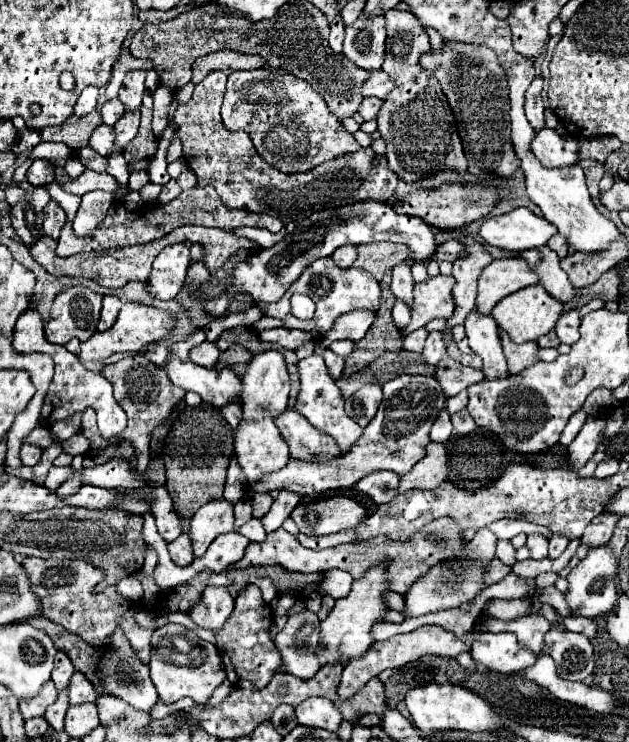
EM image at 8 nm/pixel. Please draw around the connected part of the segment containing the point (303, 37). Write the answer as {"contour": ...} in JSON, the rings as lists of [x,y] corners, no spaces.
{"contour":[[[211,1],[209,5],[193,7],[191,11],[185,11],[171,21],[143,25],[133,35],[129,49],[133,57],[151,59],[155,63],[155,71],[159,73],[161,85],[169,89],[181,89],[185,83],[189,83],[191,67],[203,55],[223,49],[261,55],[269,67],[283,69],[299,79],[305,79],[327,101],[329,109],[333,109],[333,113],[337,113],[337,117],[343,121],[359,109],[363,101],[361,85],[369,79],[369,71],[363,71],[343,53],[335,53],[329,47],[329,23],[325,15],[313,5],[305,5],[307,7],[301,5],[299,9],[295,9],[295,5],[287,5],[277,13],[277,17],[253,25],[243,17],[229,17],[229,13]]]}

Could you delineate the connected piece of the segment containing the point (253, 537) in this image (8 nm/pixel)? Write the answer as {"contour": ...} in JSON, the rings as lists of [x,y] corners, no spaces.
{"contour":[[[251,519],[249,523],[245,523],[243,527],[241,527],[241,531],[239,531],[241,535],[245,535],[249,541],[265,541],[265,537],[267,537],[267,533],[265,533],[265,529],[263,529],[263,523],[259,521],[259,519]]]}

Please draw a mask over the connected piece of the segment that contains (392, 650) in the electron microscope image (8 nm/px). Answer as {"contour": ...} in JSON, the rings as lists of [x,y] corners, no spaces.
{"contour":[[[427,625],[427,627],[415,629],[415,631],[407,633],[407,635],[395,635],[395,637],[391,637],[391,639],[387,639],[387,641],[377,641],[377,645],[371,649],[369,655],[361,657],[361,659],[357,659],[357,661],[349,661],[349,665],[345,665],[343,677],[341,677],[341,685],[337,687],[337,693],[339,693],[339,697],[345,701],[345,699],[353,697],[363,685],[369,683],[369,679],[377,677],[381,671],[391,669],[391,667],[401,667],[401,665],[411,663],[411,661],[417,661],[417,659],[423,657],[423,655],[455,657],[455,655],[459,655],[461,651],[467,651],[467,647],[473,643],[473,639],[475,639],[479,633],[481,633],[481,631],[475,631],[475,629],[473,629],[473,631],[467,635],[467,639],[463,641],[463,639],[457,639],[453,633],[441,629],[441,627],[435,627],[435,625],[429,627],[429,625]]]}

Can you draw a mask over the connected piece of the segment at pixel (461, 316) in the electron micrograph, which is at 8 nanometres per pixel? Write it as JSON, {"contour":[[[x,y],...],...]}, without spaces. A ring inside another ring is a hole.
{"contour":[[[465,235],[463,243],[469,249],[469,257],[465,257],[465,261],[455,261],[453,263],[453,277],[455,277],[453,299],[455,299],[455,311],[453,311],[453,317],[447,319],[445,329],[441,331],[445,343],[449,343],[453,339],[451,329],[455,325],[465,323],[465,317],[469,315],[469,309],[475,309],[479,275],[493,261],[491,255],[483,249],[483,245],[475,243],[473,237]]]}

